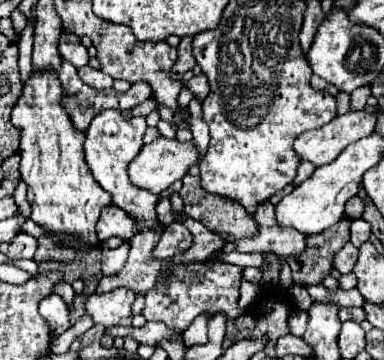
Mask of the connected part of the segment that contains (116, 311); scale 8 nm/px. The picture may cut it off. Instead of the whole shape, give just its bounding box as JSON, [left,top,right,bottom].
[86,288,136,330]

